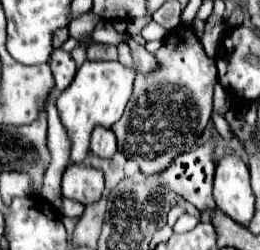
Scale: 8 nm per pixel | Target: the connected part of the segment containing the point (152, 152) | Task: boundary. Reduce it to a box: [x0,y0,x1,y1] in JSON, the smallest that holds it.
[111,24,217,176]

